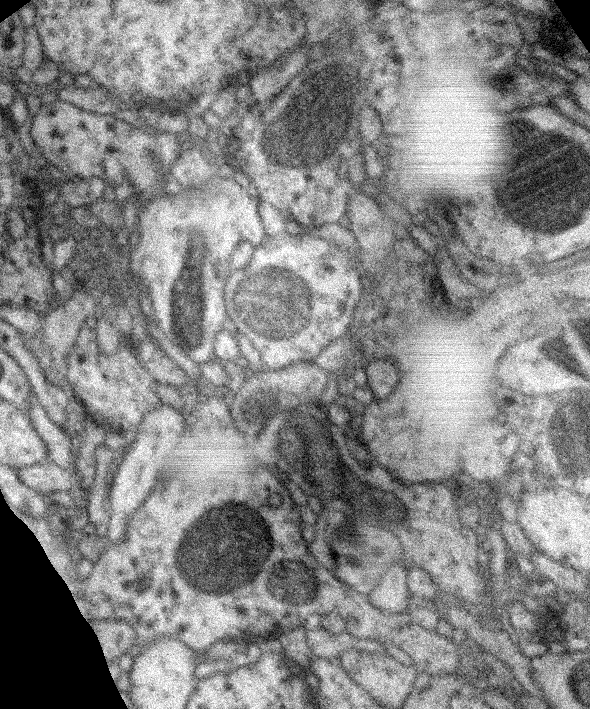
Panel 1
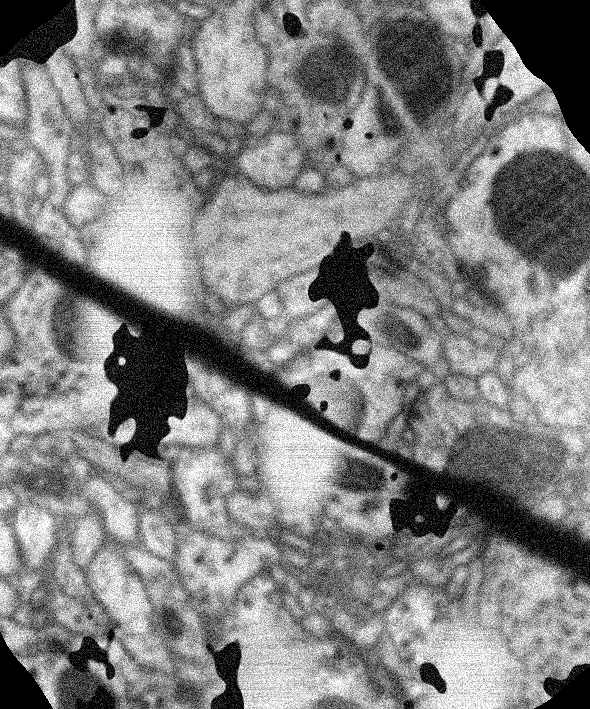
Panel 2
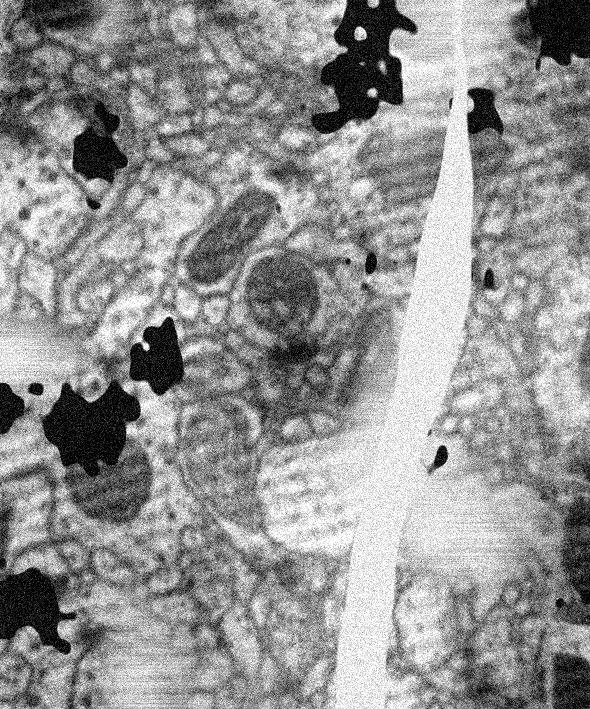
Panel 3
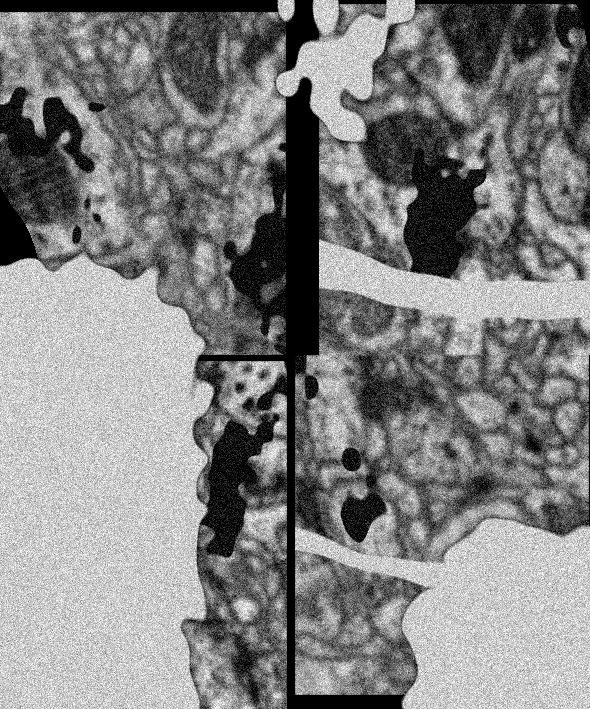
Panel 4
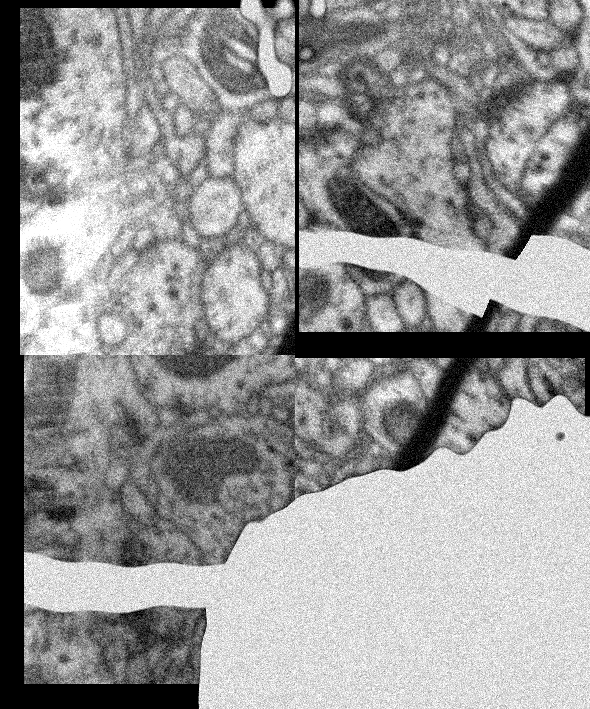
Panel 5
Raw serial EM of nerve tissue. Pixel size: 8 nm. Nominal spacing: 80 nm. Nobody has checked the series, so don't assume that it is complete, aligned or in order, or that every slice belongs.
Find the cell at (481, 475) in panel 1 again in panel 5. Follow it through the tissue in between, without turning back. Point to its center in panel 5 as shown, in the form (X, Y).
(215, 206)

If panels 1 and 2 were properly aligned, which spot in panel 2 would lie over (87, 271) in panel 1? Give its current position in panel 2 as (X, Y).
(300, 562)

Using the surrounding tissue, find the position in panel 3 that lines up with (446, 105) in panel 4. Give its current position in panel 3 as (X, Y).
(54, 489)

